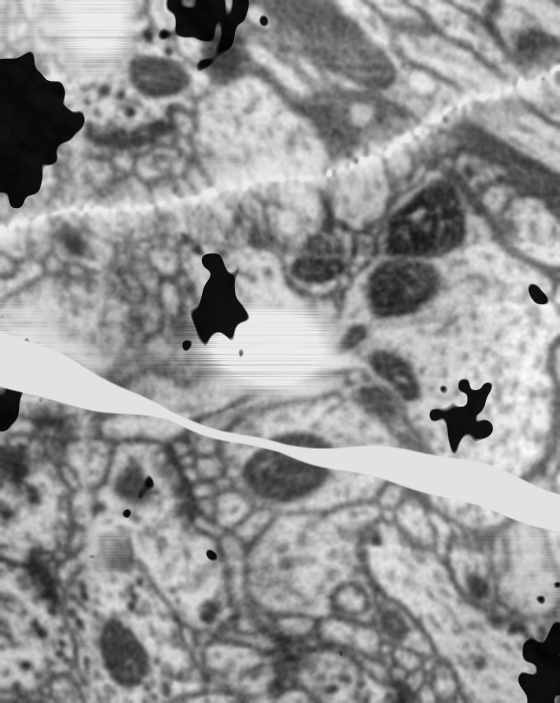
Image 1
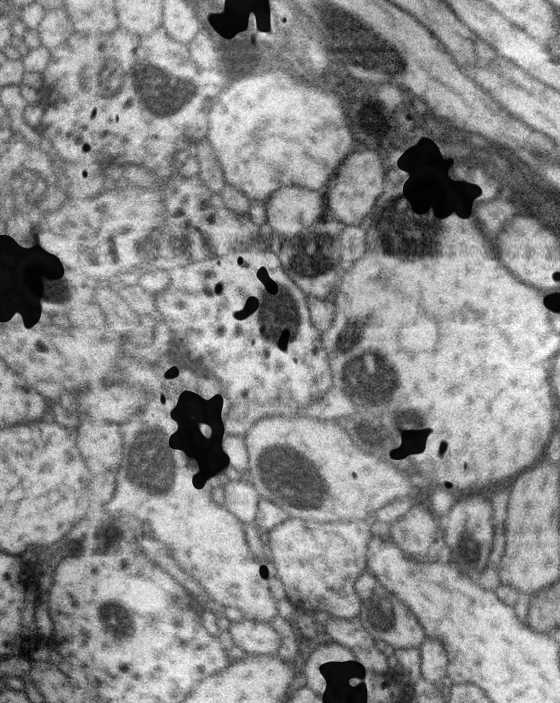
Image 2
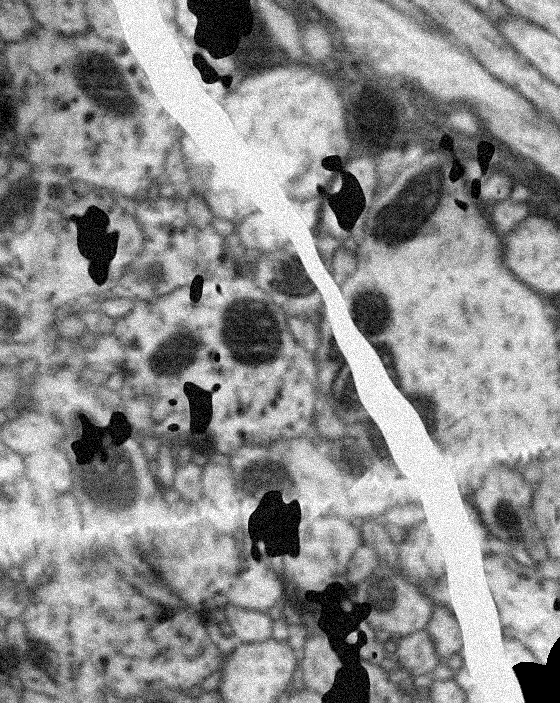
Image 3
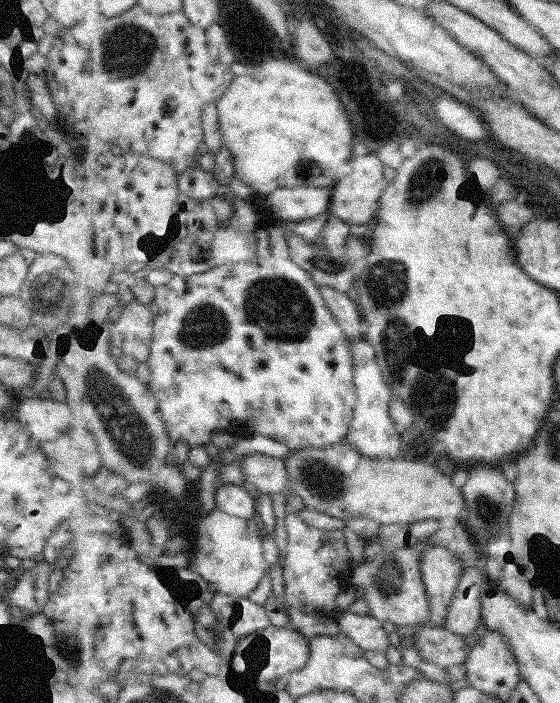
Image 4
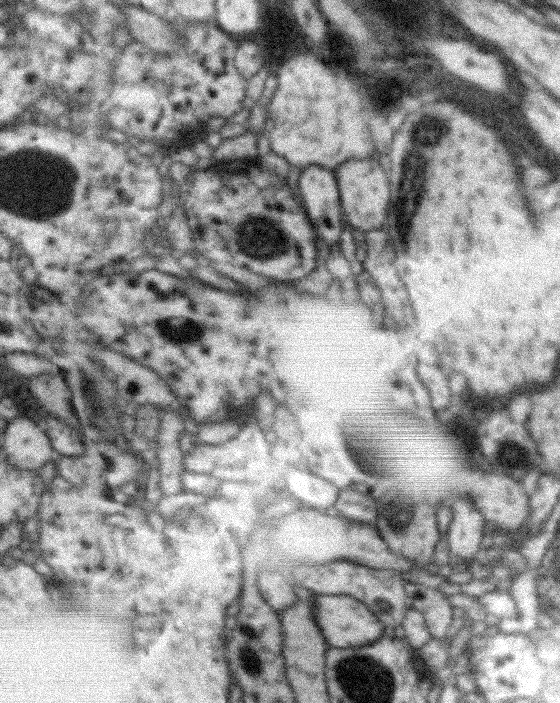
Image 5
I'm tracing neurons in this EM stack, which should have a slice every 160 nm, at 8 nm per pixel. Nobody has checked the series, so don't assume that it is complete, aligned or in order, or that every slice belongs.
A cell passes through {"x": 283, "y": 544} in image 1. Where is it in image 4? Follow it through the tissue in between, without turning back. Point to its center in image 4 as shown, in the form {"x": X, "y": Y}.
{"x": 316, "y": 569}

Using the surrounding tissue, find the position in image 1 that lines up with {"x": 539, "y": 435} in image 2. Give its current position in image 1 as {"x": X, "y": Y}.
{"x": 543, "y": 422}

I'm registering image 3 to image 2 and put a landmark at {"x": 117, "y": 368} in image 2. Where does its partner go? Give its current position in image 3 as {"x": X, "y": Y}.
{"x": 68, "y": 393}

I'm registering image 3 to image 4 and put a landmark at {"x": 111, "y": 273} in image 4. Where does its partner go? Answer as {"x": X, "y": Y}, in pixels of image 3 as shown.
{"x": 70, "y": 304}

